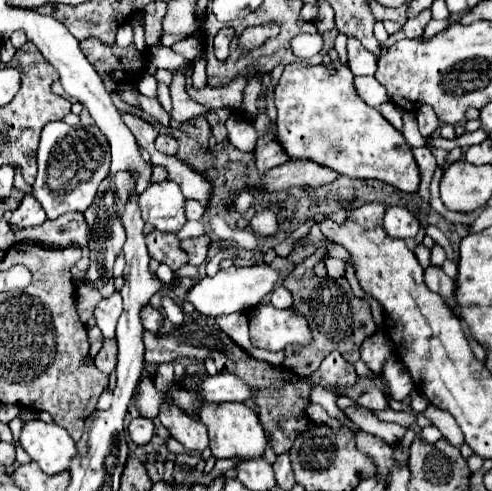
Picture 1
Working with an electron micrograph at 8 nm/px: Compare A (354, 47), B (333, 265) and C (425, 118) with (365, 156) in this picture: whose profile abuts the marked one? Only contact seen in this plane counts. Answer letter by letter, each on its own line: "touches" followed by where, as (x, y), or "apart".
A: touches (350, 70)
B: apart
C: apart

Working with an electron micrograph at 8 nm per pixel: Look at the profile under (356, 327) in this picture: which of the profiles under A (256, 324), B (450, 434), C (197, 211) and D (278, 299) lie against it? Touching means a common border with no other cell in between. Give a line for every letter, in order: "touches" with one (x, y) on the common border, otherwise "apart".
A: touches (308, 327)
B: apart
C: apart
D: touches (289, 290)

